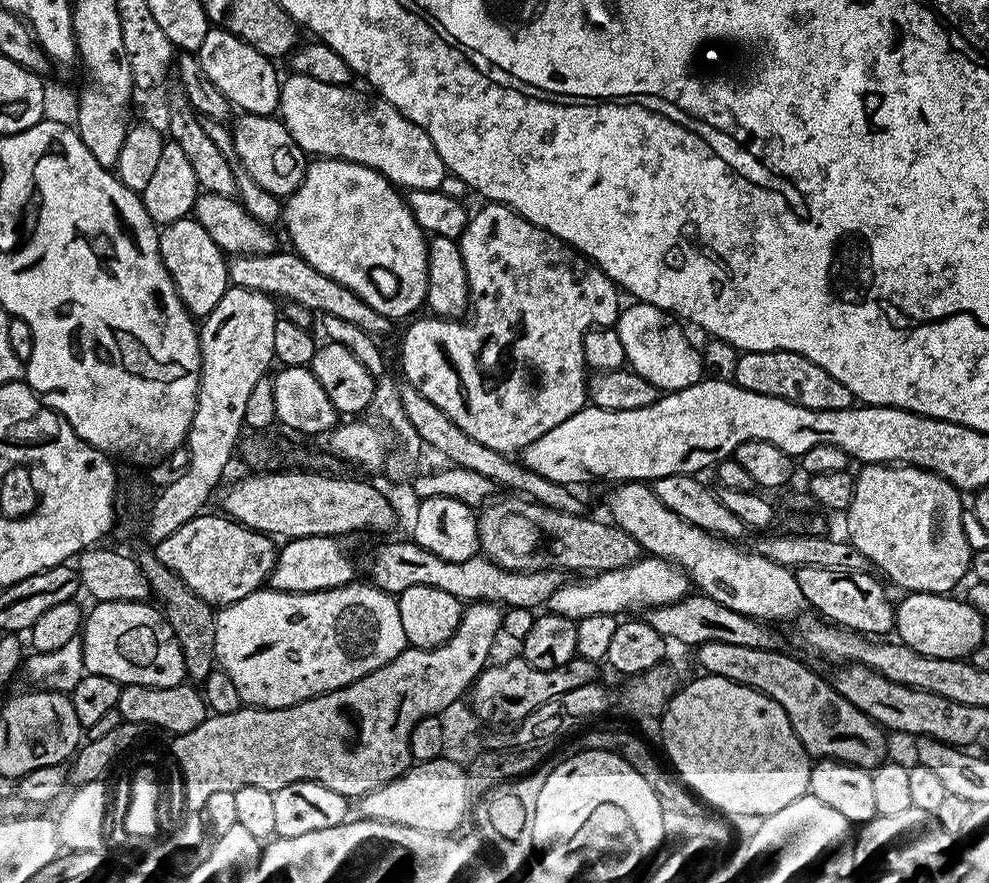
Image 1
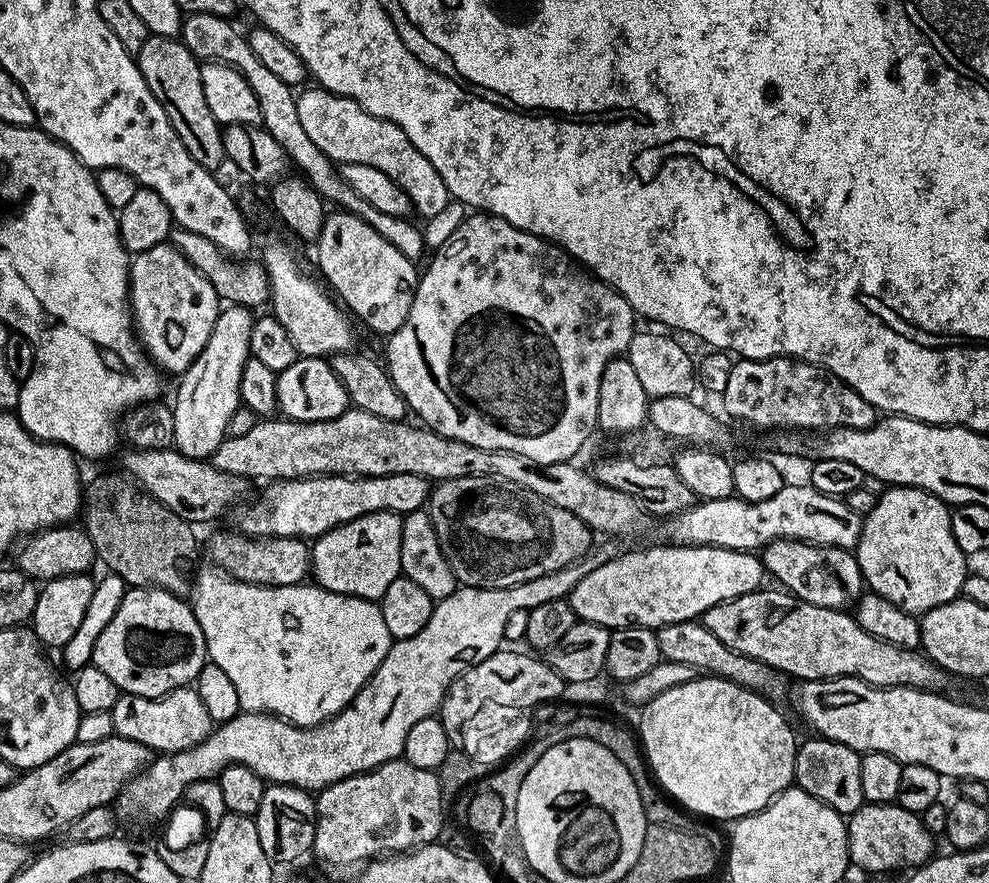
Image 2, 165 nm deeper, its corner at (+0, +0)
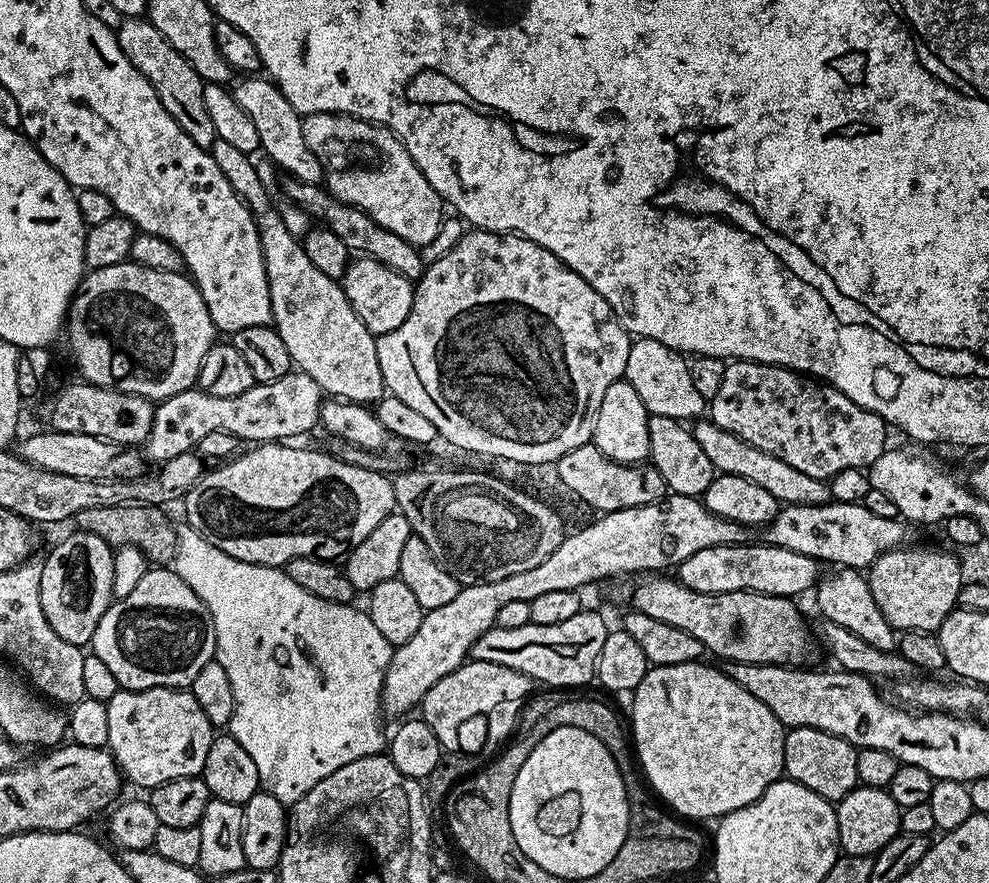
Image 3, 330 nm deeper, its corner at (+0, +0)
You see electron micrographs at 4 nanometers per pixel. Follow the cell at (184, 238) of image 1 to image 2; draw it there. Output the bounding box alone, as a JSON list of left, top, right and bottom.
[128,242,222,374]

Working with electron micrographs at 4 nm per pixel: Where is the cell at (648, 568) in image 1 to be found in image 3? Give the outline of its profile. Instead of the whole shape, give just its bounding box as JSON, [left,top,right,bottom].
[678,542,818,598]

